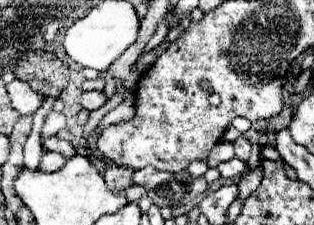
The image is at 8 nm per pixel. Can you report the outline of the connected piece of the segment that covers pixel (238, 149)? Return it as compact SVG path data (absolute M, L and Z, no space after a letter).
M239 135L233 145L235 145L235 157L247 163L247 161L249 161L249 153L251 153L251 143L249 143L249 139L245 139L243 135Z

